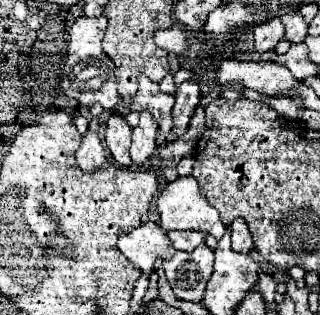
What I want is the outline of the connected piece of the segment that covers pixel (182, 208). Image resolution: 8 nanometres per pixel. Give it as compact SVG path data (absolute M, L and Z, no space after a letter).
M178 177L176 181L168 183L158 195L158 213L160 213L160 227L170 229L188 229L188 231L202 231L220 239L224 235L224 223L218 217L218 211L200 195L198 183L194 177Z

